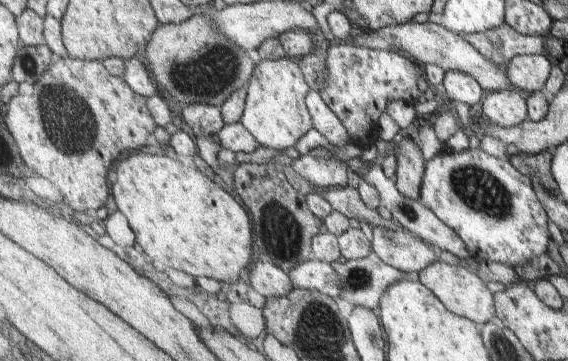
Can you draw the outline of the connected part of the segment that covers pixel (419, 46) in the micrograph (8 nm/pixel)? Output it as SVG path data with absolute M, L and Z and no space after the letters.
M426 21L424 24L417 24L417 22L407 22L401 25L393 25L386 27L381 31L364 30L361 34L353 39L353 45L364 45L371 49L382 49L389 51L403 52L418 64L434 63L441 67L445 72L462 71L470 76L473 76L485 92L513 90L529 98L531 94L525 90L518 88L513 82L506 70L501 70L499 66L489 61L482 53L478 52L470 41L467 41L463 35L447 30L442 25L433 24L433 22Z

